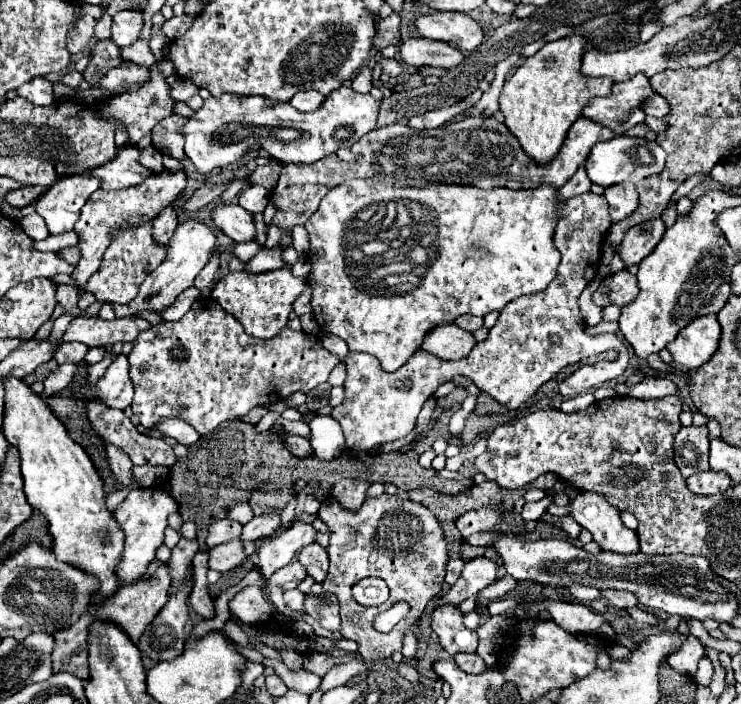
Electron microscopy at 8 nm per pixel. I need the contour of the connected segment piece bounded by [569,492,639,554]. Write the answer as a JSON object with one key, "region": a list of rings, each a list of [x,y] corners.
{"region":[[[579,492],[569,516],[593,534],[593,540],[601,546],[601,550],[619,554],[639,552],[637,532],[623,526],[621,510],[609,504],[605,496],[597,492]]]}

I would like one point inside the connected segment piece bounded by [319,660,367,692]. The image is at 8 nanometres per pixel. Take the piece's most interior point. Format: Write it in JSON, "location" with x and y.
{"location":[339,675]}

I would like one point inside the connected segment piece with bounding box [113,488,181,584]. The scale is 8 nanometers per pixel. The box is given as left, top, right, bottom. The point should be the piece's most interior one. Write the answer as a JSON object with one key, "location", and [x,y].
{"location":[143,515]}

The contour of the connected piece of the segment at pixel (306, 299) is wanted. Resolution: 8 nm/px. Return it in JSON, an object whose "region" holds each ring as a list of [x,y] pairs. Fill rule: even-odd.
{"region":[[[305,288],[303,290],[303,294],[295,300],[295,304],[293,304],[293,310],[295,310],[295,314],[297,316],[311,316],[311,292]]]}

